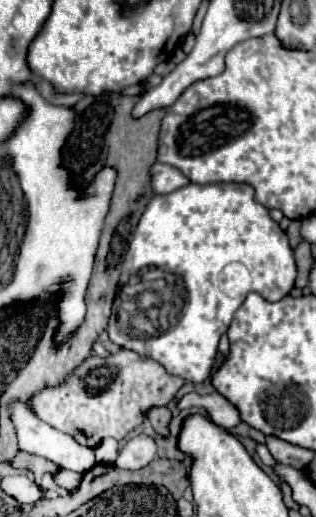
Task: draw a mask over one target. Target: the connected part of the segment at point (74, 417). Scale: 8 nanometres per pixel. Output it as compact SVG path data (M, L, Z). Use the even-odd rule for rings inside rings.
M119 350L115 354L109 354L107 358L99 358L91 354L79 368L75 368L65 378L63 384L41 388L27 400L27 404L31 406L33 414L39 420L51 424L59 432L73 436L79 444L95 448L103 438L123 440L129 432L137 430L143 424L145 414L155 406L171 404L183 384L185 384L183 378L167 374L165 368L161 368L157 362L139 356L131 350ZM101 366L113 368L115 376L109 388L105 388L101 394L95 394L85 386L83 378L93 368L101 368Z

